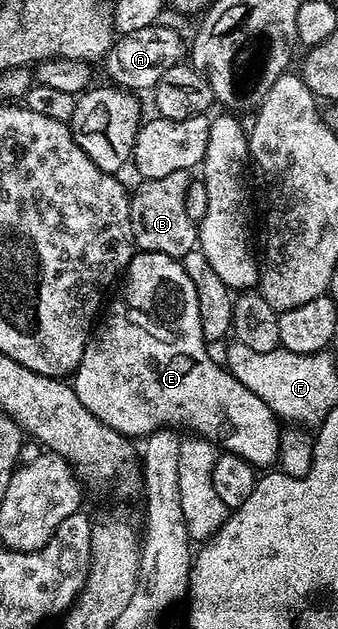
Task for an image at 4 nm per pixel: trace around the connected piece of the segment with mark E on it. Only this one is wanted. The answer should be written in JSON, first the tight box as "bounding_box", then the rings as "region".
{"bounding_box":[74,252,282,467],"region":[[[137,252],[132,258],[132,262],[128,264],[127,269],[122,274],[122,284],[119,286],[120,294],[112,301],[112,310],[103,318],[102,324],[99,326],[98,332],[89,340],[86,351],[82,355],[79,367],[74,371],[74,388],[78,399],[85,407],[91,411],[100,422],[109,425],[112,429],[116,429],[119,433],[123,433],[129,439],[147,438],[149,434],[155,433],[168,426],[185,425],[193,434],[199,435],[201,438],[217,439],[220,437],[219,444],[223,446],[229,453],[236,453],[244,461],[250,462],[254,467],[260,465],[268,465],[264,467],[272,467],[277,464],[280,455],[280,436],[282,434],[281,422],[275,411],[271,409],[262,399],[258,397],[252,390],[248,390],[242,382],[230,373],[227,368],[222,367],[221,362],[216,362],[214,358],[208,354],[210,349],[209,342],[205,341],[202,335],[202,319],[198,315],[198,291],[194,291],[194,283],[190,283],[190,275],[186,275],[183,260],[171,257],[170,255],[162,255],[161,253]]]}

